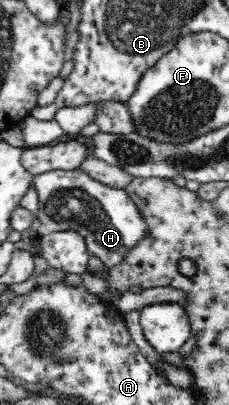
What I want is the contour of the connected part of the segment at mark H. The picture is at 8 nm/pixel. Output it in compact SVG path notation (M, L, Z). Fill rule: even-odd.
M54 170L34 176L32 183L38 192L39 208L36 216L40 234L76 230L85 239L90 254L97 256L107 269L120 265L125 260L126 254L149 234L145 217L125 189L111 188L91 178L85 171Z

